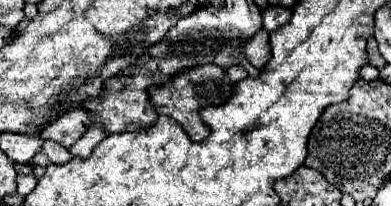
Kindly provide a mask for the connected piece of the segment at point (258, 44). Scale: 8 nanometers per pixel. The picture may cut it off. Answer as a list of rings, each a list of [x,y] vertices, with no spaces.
[[[265,29],[257,31],[257,37],[253,37],[249,45],[245,45],[245,55],[247,61],[257,69],[263,69],[267,65],[267,61],[271,59],[271,47],[269,47],[269,33]]]

